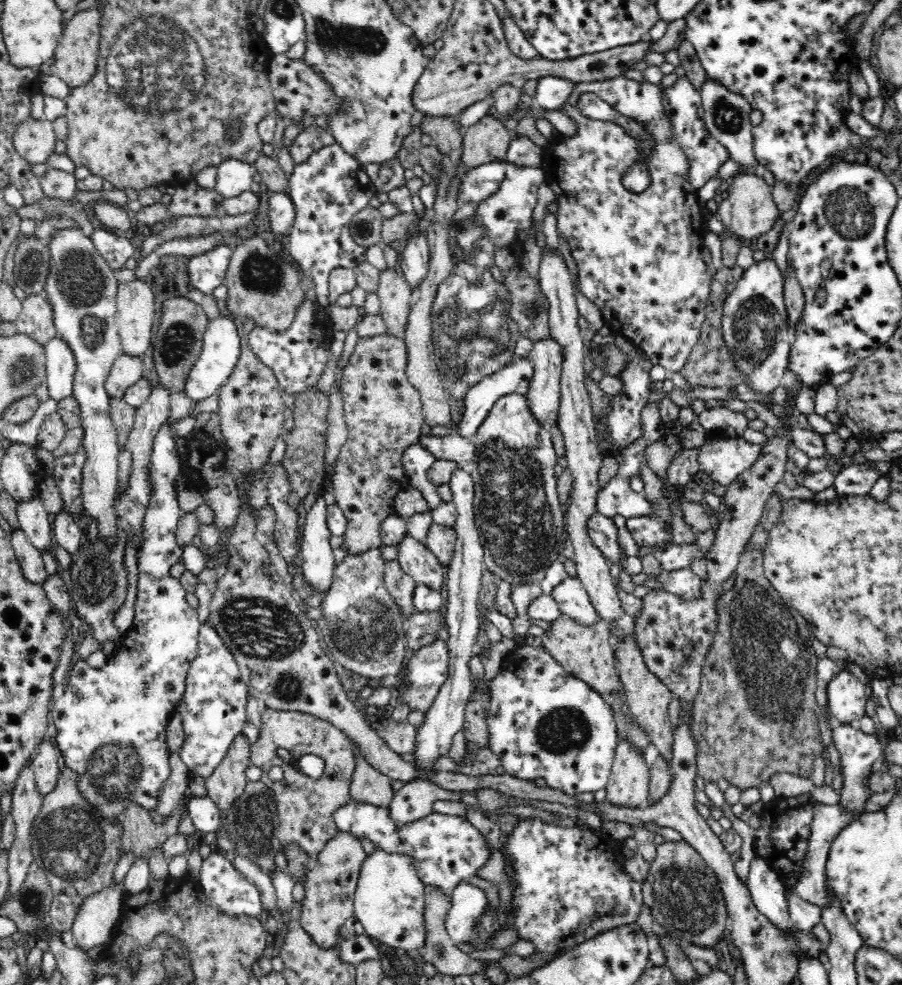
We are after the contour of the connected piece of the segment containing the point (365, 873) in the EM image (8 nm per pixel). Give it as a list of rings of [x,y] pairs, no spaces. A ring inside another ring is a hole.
[[[376,849],[362,863],[353,914],[363,924],[364,934],[369,935],[370,939],[412,953],[424,946],[427,935],[423,915],[425,892],[410,857]]]

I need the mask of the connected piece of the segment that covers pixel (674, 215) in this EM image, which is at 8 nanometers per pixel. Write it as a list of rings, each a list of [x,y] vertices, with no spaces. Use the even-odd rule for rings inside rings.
[[[623,74],[613,79],[598,82],[576,83],[572,94],[568,97],[568,102],[565,102],[565,105],[562,108],[562,112],[566,114],[566,116],[570,116],[572,120],[576,120],[578,132],[574,137],[560,134],[560,137],[557,139],[549,141],[548,144],[543,147],[544,156],[540,167],[544,171],[545,182],[556,193],[556,201],[559,206],[558,214],[556,214],[557,230],[566,236],[568,246],[570,246],[572,256],[578,266],[578,280],[580,281],[579,291],[585,298],[588,298],[588,300],[598,306],[600,313],[603,315],[605,325],[608,326],[614,334],[621,335],[628,339],[635,348],[638,348],[642,353],[647,354],[647,357],[651,360],[653,365],[660,364],[660,366],[665,368],[668,374],[680,372],[680,370],[684,368],[691,351],[696,347],[696,344],[701,339],[699,335],[701,334],[703,323],[705,322],[705,313],[706,308],[708,307],[714,270],[712,270],[710,266],[704,264],[700,257],[700,248],[704,245],[703,242],[705,235],[704,213],[702,213],[703,206],[698,202],[696,189],[692,187],[690,179],[688,179],[688,161],[686,161],[686,155],[680,151],[680,147],[674,143],[674,139],[672,139],[672,135],[670,135],[670,123],[668,123],[668,119],[664,117],[664,107],[662,107],[662,93],[660,93],[660,86],[631,80],[624,77]],[[584,93],[594,93],[598,95],[608,104],[611,104],[620,114],[634,117],[640,122],[645,122],[647,128],[651,130],[651,134],[653,134],[653,138],[655,138],[657,145],[655,146],[655,149],[649,158],[649,163],[647,164],[652,180],[648,185],[648,188],[644,189],[644,192],[632,192],[631,190],[628,190],[622,182],[624,172],[626,172],[626,170],[628,170],[628,168],[638,160],[638,154],[640,154],[641,149],[638,147],[638,141],[636,141],[634,137],[628,135],[624,128],[612,121],[603,121],[584,116],[578,105],[580,95]]]

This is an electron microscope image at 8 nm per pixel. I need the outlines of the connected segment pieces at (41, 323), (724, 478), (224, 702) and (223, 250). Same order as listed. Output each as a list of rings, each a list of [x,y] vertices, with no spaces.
[[[29,294],[23,300],[21,314],[15,320],[17,335],[45,347],[57,336],[52,315],[51,305],[44,294]]]
[[[742,437],[726,439],[705,439],[700,446],[696,446],[696,461],[698,473],[707,474],[714,482],[727,486],[736,480],[744,470],[750,469],[754,460],[760,456],[760,445],[750,444]]]
[[[208,623],[201,625],[198,652],[188,669],[184,692],[175,709],[182,719],[184,731],[184,743],[178,753],[188,768],[189,781],[193,773],[196,777],[208,779],[221,764],[236,736],[243,730],[248,697],[246,683],[232,653]]]
[[[224,244],[190,257],[184,269],[188,272],[191,289],[210,295],[215,288],[223,286],[232,253],[232,248]]]

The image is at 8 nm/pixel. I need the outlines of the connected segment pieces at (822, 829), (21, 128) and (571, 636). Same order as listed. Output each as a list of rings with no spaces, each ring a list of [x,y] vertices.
[[[820,803],[816,808],[816,816],[814,816],[814,824],[811,827],[811,837],[809,838],[809,845],[807,848],[807,857],[803,864],[802,878],[796,884],[795,893],[798,897],[815,904],[816,906],[828,906],[828,893],[827,892],[827,875],[826,863],[831,849],[831,842],[837,837],[837,834],[842,828],[849,825],[851,816],[847,816],[841,807],[836,804],[835,806],[825,806]]]
[[[28,116],[14,128],[12,144],[24,160],[40,164],[55,151],[56,138],[53,121]]]
[[[561,615],[553,620],[550,629],[541,636],[542,646],[565,668],[565,671],[580,680],[583,680],[588,686],[591,686],[596,692],[605,696],[610,690],[619,690],[623,693],[623,686],[616,668],[615,652],[610,644],[610,623],[608,621],[597,620],[594,624],[580,624],[578,621]]]

